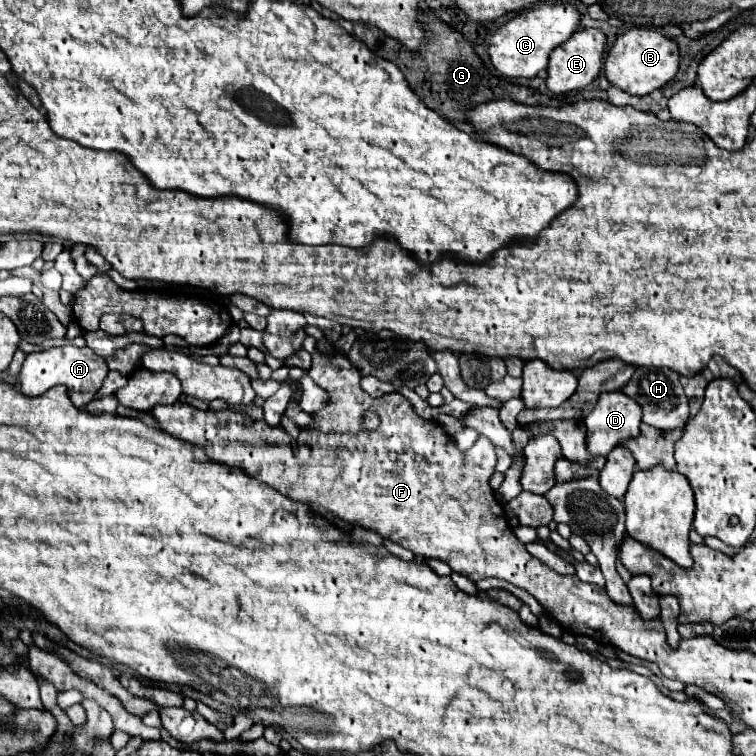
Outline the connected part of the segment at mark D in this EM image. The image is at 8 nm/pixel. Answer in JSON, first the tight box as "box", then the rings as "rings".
{"box":[585,391,641,457],"rings":[[[619,391],[601,393],[595,409],[585,419],[585,425],[589,453],[605,457],[621,441],[637,437],[641,407]]]}

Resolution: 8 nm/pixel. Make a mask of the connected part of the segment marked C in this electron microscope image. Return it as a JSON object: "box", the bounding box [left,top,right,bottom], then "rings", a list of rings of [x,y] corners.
{"box":[489,5,579,77],"rings":[[[539,5],[535,9],[531,9],[529,13],[519,13],[517,17],[513,17],[509,23],[505,23],[503,27],[497,29],[497,35],[491,37],[491,45],[489,45],[489,57],[493,67],[505,75],[505,77],[535,77],[539,71],[545,71],[549,65],[549,55],[551,51],[565,43],[577,29],[579,29],[579,11],[575,5]]]}

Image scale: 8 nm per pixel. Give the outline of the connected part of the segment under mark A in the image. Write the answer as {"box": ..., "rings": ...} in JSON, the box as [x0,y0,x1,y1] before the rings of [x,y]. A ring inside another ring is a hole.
{"box":[19,345,109,409],"rings":[[[73,345],[53,347],[47,351],[27,355],[27,359],[23,361],[21,373],[19,373],[19,389],[25,395],[35,397],[35,395],[41,395],[55,385],[65,385],[73,405],[77,409],[83,409],[89,401],[95,399],[95,393],[99,391],[107,371],[109,369],[107,369],[105,359],[99,357],[97,353],[93,353],[89,347],[73,347]]]}

